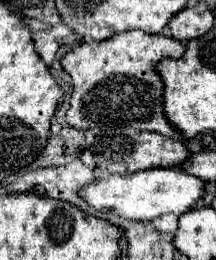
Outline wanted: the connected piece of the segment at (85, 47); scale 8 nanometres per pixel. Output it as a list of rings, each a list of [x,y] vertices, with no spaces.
[[[128,30],[102,42],[82,42],[70,50],[62,60],[62,68],[72,76],[74,92],[70,98],[70,110],[66,122],[78,130],[104,130],[104,128],[136,128],[148,132],[160,132],[168,138],[190,142],[184,134],[170,124],[164,116],[164,82],[156,72],[156,64],[162,58],[180,58],[184,54],[184,42],[164,36],[148,34],[140,30]]]

